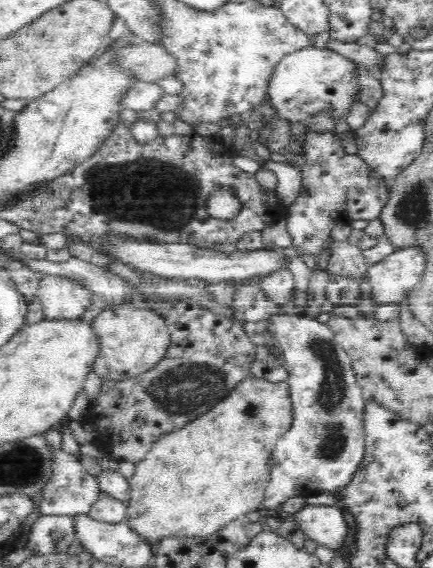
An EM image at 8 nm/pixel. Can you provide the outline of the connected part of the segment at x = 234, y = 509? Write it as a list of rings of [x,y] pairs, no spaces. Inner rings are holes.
[[[252,377],[209,413],[187,423],[179,431],[163,435],[147,455],[135,463],[134,473],[127,479],[128,506],[123,522],[151,545],[169,538],[203,539],[221,531],[231,521],[244,518],[246,513],[258,511],[275,465],[275,445],[281,435],[289,431],[294,420],[288,389],[287,383],[271,385]]]

